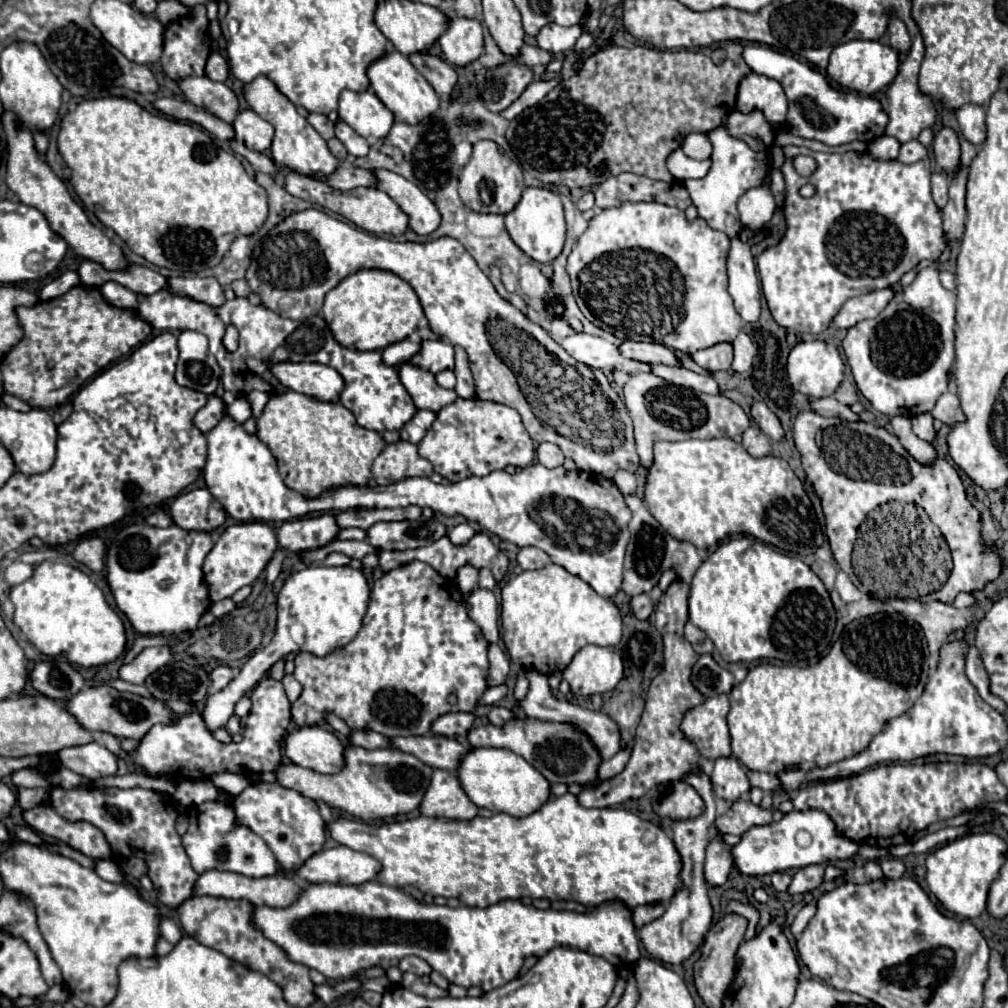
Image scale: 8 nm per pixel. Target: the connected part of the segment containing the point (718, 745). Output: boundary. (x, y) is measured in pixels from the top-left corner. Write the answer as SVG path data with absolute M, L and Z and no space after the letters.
M717 695L707 699L699 707L693 707L681 723L681 731L697 745L701 755L707 759L731 755L727 713L729 697Z

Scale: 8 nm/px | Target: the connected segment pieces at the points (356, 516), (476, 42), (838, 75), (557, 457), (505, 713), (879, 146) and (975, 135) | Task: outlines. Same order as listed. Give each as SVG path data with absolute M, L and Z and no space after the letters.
M409 505L405 509L349 509L337 515L339 527L361 527L369 529L379 521L403 521L403 519L419 519L421 507Z
M451 17L447 31L439 37L443 55L453 65L473 63L483 47L483 31L477 19Z
M865 39L847 41L835 47L827 67L829 77L833 77L839 85L867 95L873 95L883 87L887 87L889 83L893 83L893 79L897 77L897 71L899 71L899 51L879 41L865 41Z
M541 443L537 447L537 459L541 465L553 469L563 463L563 451L555 443Z
M491 707L491 711L487 715L488 720L493 725L503 725L511 717L515 717L515 711L509 711L509 709L503 709L503 707Z
M883 135L881 139L875 139L871 145L869 145L869 155L873 159L883 159L883 161L889 161L889 159L897 159L899 155L899 149L901 149L901 141L889 137L889 135Z
M967 103L957 109L959 127L973 145L981 145L985 141L985 107Z

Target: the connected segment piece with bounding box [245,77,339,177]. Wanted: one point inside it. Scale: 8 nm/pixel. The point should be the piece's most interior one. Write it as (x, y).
(297, 146)

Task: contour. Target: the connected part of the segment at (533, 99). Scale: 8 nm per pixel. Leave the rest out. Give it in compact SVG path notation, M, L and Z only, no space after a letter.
M555 73L551 79L539 79L539 81L533 81L525 91L523 95L511 105L507 107L501 115L507 117L507 119L513 119L517 117L525 107L531 107L531 105L537 105L549 91L553 91L553 87L557 87L557 83L561 83L563 77L561 73Z

